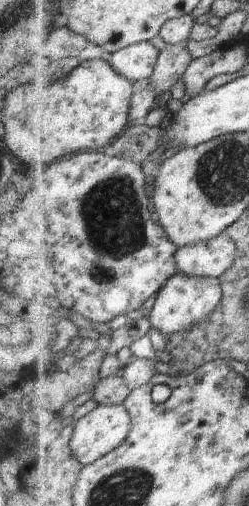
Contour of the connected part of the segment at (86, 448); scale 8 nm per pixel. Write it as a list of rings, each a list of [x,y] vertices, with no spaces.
[[[124,404],[97,405],[75,425],[71,448],[83,466],[94,463],[129,437],[132,416]]]

